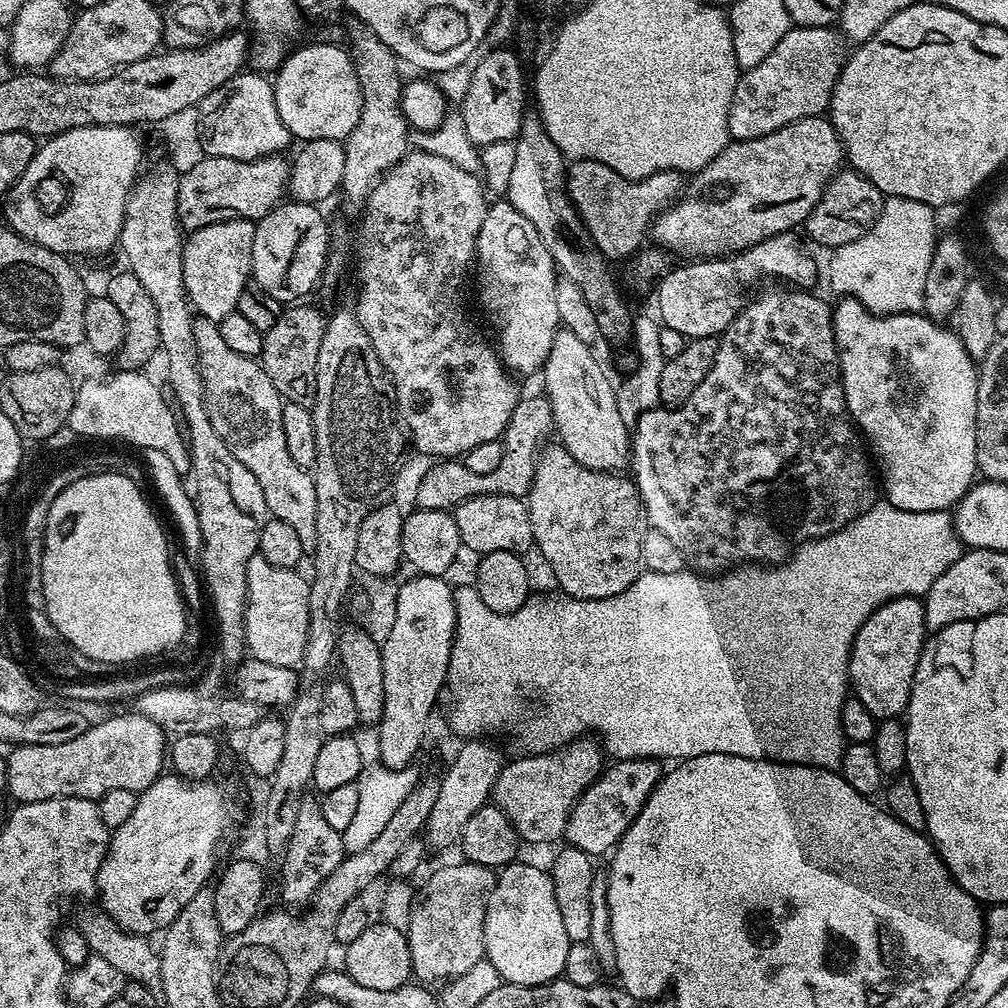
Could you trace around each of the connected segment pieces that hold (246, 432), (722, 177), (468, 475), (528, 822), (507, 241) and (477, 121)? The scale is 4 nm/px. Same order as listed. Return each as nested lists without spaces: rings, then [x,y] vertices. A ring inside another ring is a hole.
[[[200,318],[194,327],[204,395],[218,421],[221,436],[228,441],[234,458],[258,478],[269,513],[298,533],[305,553],[315,553],[318,542],[316,482],[313,473],[300,468],[298,462],[290,458],[290,450],[286,450],[286,430],[282,430],[284,397],[274,390],[274,382],[266,378],[259,359],[234,354],[234,350],[222,342],[220,329],[213,321]]]
[[[824,114],[802,117],[800,121],[782,126],[777,132],[766,134],[765,137],[754,138],[750,141],[735,141],[729,143],[728,147],[721,150],[701,172],[695,173],[695,175],[689,179],[692,180],[689,184],[687,181],[686,187],[683,189],[679,199],[671,206],[663,209],[663,211],[651,221],[650,233],[652,232],[653,238],[656,239],[662,247],[669,248],[670,251],[677,252],[678,255],[684,256],[680,258],[726,257],[729,254],[741,253],[744,249],[753,247],[764,239],[770,238],[772,235],[799,229],[810,214],[810,210],[814,210],[818,198],[822,198],[825,186],[832,181],[833,176],[835,176],[837,172],[841,171],[842,161],[844,159],[844,145],[840,143],[840,136],[836,132],[836,127],[832,125],[831,119]]]
[[[526,395],[517,402],[514,422],[510,423],[503,441],[502,463],[491,474],[479,476],[471,472],[464,463],[456,458],[444,458],[420,480],[416,488],[416,504],[422,508],[455,509],[456,505],[466,502],[471,496],[519,496],[527,497],[537,459],[545,447],[544,439],[553,435],[552,407],[548,397]]]
[[[596,738],[572,740],[567,746],[554,752],[538,752],[521,755],[521,760],[509,759],[500,769],[492,787],[491,799],[510,818],[514,830],[523,842],[557,843],[565,835],[568,819],[579,796],[591,786],[592,781],[601,773],[606,764],[606,753],[601,741]]]
[[[496,200],[482,220],[474,260],[478,266],[480,302],[496,328],[496,344],[503,365],[513,373],[537,373],[549,356],[560,328],[554,299],[558,273],[553,256],[542,243],[538,230],[511,203]]]
[[[505,46],[485,51],[479,57],[466,96],[458,104],[458,113],[465,123],[470,141],[477,146],[494,142],[515,141],[520,135],[520,127],[526,115],[524,103],[529,103],[530,92],[524,89],[524,72],[520,60]]]

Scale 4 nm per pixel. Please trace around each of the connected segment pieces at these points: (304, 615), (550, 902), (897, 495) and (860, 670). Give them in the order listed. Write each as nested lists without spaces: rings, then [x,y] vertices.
[[[259,554],[250,558],[246,566],[248,583],[248,609],[244,615],[244,638],[251,659],[258,662],[270,662],[270,666],[296,668],[303,665],[306,638],[310,630],[310,598],[308,597],[309,581],[299,576],[296,568],[274,566]]]
[[[513,862],[499,869],[485,908],[484,955],[498,970],[501,981],[534,986],[561,979],[566,966],[566,950],[569,943],[562,923],[562,914],[558,910],[558,902],[554,898],[554,882],[551,875],[547,871],[519,862]]]
[[[844,298],[839,303],[832,310],[832,329],[836,352],[840,356],[840,381],[852,422],[874,457],[883,495],[884,492],[888,495],[885,496],[887,503],[898,506],[898,510],[915,512],[948,512],[955,509],[960,499],[972,489],[978,476],[977,361],[966,354],[951,327],[929,320],[921,313],[899,312],[893,316],[877,316],[857,300]]]
[[[899,596],[886,602],[858,630],[848,659],[848,683],[851,695],[870,710],[876,721],[903,717],[925,639],[924,606],[914,596]]]

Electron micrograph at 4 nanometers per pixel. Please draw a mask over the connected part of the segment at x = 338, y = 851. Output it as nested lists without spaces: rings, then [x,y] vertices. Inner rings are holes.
[[[305,799],[303,803],[301,803],[300,809],[298,810],[298,818],[294,818],[294,834],[290,834],[290,842],[288,843],[288,849],[284,851],[282,857],[282,863],[284,863],[284,865],[282,865],[280,868],[280,896],[282,899],[285,900],[286,903],[284,904],[288,906],[294,906],[290,904],[303,904],[303,906],[307,905],[309,901],[312,900],[313,896],[319,890],[322,884],[326,882],[328,878],[330,878],[330,874],[334,874],[334,870],[338,869],[339,863],[344,860],[345,855],[346,851],[344,849],[343,835],[338,830],[334,830],[334,826],[329,826],[326,823],[326,818],[322,818],[322,810],[320,809],[319,803],[317,803],[315,799]]]

